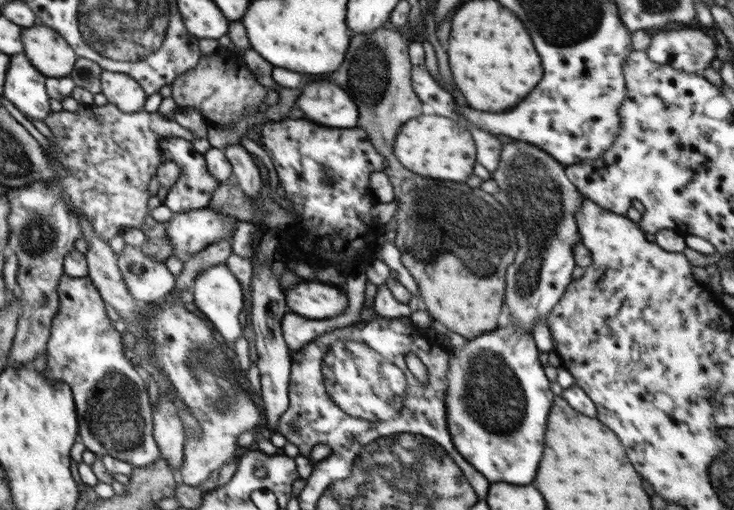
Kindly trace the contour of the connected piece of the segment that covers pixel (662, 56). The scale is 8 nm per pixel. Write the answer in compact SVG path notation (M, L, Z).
M704 28L671 29L670 32L654 34L646 54L652 62L702 74L717 56L717 40L715 31Z

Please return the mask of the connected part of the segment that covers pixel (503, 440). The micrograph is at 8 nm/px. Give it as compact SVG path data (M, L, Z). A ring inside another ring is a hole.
M512 318L504 328L496 328L468 341L462 350L452 349L446 388L448 431L456 450L488 480L526 486L534 480L544 452L546 420L554 402L550 381L544 374L533 334L522 326L514 326Z

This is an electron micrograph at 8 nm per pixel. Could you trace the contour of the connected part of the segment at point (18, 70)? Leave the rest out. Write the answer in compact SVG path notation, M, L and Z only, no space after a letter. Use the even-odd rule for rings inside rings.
M26 54L11 56L3 96L8 98L28 119L44 121L51 114L50 95L45 76Z

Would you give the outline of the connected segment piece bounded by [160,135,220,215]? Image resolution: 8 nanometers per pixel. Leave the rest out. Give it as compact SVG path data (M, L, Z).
M172 135L160 140L160 149L163 160L174 161L180 167L180 176L178 176L176 183L169 188L168 195L162 204L174 215L208 207L212 194L220 185L220 180L210 174L204 154L196 151L189 140Z

